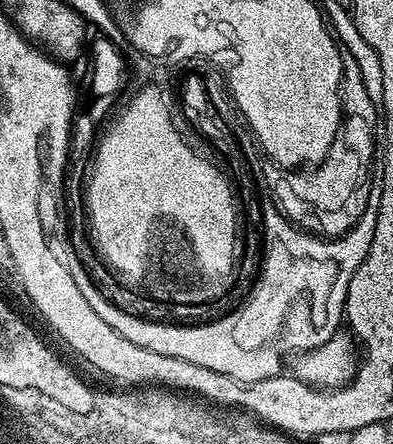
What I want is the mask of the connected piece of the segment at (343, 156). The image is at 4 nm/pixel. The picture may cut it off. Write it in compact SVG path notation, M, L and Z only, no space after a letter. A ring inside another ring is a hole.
M341 51L343 77L340 80L340 102L342 120L328 153L319 164L309 164L306 169L311 174L309 181L299 182L300 225L305 230L331 233L338 237L348 232L351 227L362 220L363 213L369 208L369 179L367 167L371 159L376 159L375 120L377 124L377 104L369 98L362 82L361 71L351 54Z

